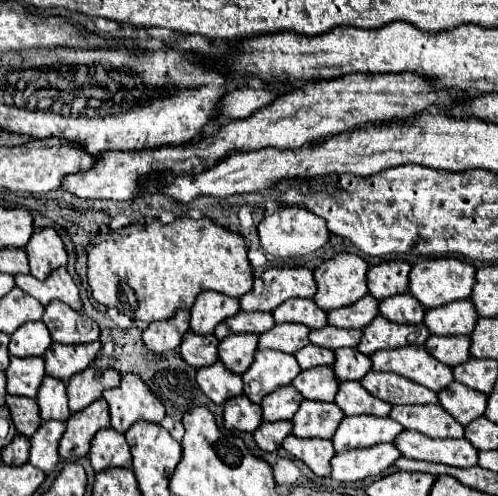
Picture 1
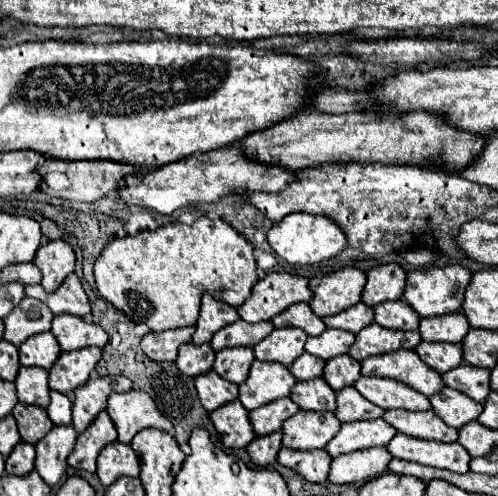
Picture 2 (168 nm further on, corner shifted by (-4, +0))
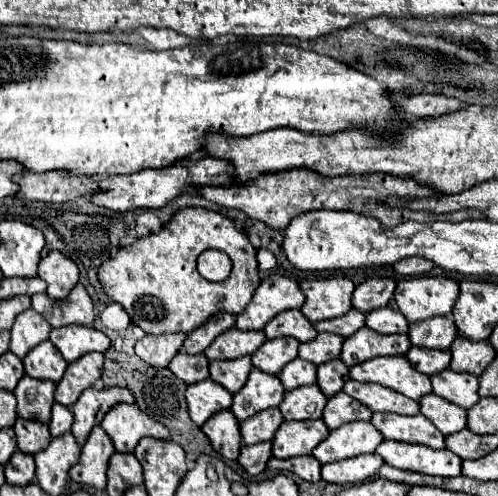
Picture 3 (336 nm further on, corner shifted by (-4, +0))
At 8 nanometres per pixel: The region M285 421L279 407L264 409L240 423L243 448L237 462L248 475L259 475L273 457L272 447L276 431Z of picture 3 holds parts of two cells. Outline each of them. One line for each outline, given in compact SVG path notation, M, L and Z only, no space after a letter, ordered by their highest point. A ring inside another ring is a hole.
M279 407L264 409L240 423L243 446L273 441L280 424L285 421Z
M273 441L243 446L237 462L247 471L248 475L259 475L267 468L269 459L273 457L272 447Z

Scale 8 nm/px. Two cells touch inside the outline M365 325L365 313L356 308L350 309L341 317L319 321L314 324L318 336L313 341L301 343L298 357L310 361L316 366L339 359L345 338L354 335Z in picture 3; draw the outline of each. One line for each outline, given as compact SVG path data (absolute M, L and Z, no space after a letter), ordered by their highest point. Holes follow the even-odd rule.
M353 308L348 313L341 317L335 317L334 319L325 319L325 321L319 321L315 323L314 327L318 334L324 332L336 333L341 337L348 338L359 329L362 329L366 325L366 315L359 311L359 309Z
M320 333L313 341L301 343L298 357L310 361L316 366L323 365L328 361L340 358L344 341L345 338L336 333Z

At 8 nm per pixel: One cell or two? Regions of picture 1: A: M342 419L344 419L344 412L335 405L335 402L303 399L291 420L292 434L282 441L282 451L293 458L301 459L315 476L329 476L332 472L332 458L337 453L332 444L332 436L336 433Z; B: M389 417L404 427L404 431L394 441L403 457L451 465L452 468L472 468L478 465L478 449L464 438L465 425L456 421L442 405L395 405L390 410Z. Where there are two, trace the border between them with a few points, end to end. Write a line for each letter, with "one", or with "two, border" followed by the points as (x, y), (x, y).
A: two, border (291, 435), (316, 437), (319, 439), (329, 438), (331, 440)
B: two, border (404, 430), (410, 429), (432, 437), (463, 438)

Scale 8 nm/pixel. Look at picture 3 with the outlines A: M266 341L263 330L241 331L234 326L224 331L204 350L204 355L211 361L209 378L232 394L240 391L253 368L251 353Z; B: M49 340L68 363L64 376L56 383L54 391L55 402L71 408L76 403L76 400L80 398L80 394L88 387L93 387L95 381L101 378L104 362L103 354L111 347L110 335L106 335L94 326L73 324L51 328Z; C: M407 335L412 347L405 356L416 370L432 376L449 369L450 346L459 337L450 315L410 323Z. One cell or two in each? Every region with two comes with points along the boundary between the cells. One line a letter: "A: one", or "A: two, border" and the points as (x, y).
A: two, border (250, 356), (244, 354), (235, 358), (215, 358), (211, 361)
B: two, border (102, 354), (97, 351), (86, 352), (68, 363)
C: two, border (412, 346), (431, 348), (449, 350)

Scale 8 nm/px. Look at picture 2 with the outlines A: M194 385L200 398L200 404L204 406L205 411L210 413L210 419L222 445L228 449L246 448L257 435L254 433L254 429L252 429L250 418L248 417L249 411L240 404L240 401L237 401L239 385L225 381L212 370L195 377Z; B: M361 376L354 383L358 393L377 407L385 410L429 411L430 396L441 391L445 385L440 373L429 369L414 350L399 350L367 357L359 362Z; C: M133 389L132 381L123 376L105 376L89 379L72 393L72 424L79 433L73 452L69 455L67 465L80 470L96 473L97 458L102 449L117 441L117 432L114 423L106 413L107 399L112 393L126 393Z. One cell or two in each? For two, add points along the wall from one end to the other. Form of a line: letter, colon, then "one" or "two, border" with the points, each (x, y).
A: two, border (236, 400), (226, 402), (210, 413)
B: two, border (361, 376), (375, 375), (394, 378), (429, 397)
C: two, border (104, 411), (102, 410), (79, 434)

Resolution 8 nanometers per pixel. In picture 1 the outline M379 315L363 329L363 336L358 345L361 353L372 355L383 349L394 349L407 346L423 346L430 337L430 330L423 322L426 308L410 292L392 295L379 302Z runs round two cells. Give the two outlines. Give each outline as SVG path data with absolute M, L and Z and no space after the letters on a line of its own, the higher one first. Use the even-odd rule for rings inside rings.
M410 292L392 295L379 302L379 315L396 324L423 323L426 308Z
M377 315L370 325L364 327L357 349L369 356L383 349L423 346L430 334L430 330L424 322L396 324L386 317Z

